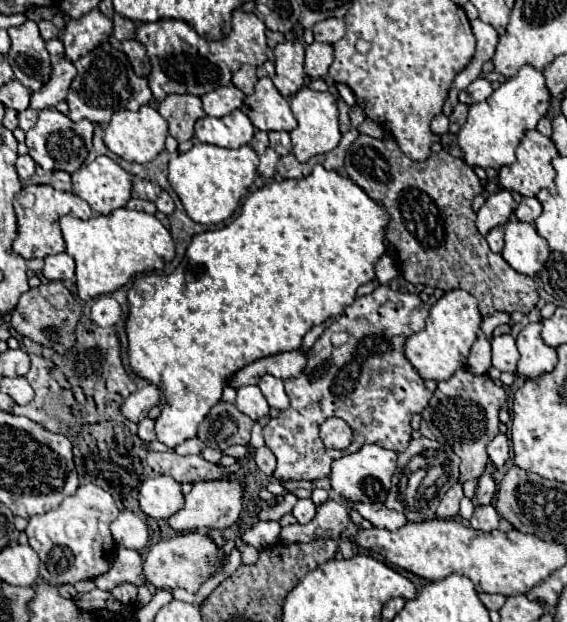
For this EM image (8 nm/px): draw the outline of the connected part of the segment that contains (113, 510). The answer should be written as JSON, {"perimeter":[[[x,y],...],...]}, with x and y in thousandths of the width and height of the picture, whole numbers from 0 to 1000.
{"perimeter":[[[141,780],[138,789],[116,799],[102,818],[92,818],[78,828],[60,828],[49,838],[42,857],[49,860],[53,879],[71,895],[71,924],[92,941],[138,937],[148,931],[169,931],[183,924],[201,902],[205,876],[194,860],[194,841],[208,831],[212,818],[201,809],[201,799],[176,786],[173,780]]]}

